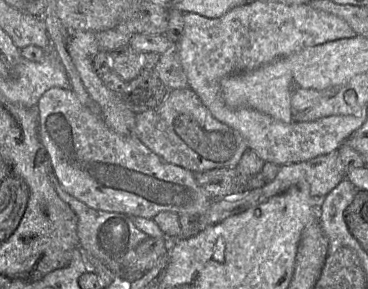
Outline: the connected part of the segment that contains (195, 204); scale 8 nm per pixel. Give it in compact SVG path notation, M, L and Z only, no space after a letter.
M71 88L48 89L40 97L36 112L39 138L50 157L58 182L68 194L89 207L152 219L162 211L200 217L206 213L213 202L198 185L194 172L166 162L148 149L137 137L122 136L113 132L105 124L102 115L96 115L85 107Z

